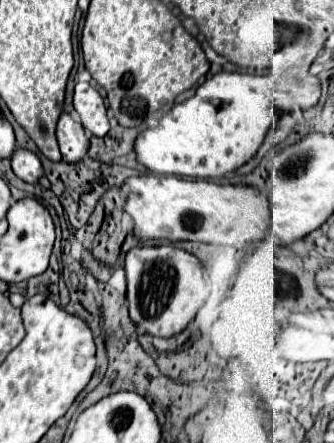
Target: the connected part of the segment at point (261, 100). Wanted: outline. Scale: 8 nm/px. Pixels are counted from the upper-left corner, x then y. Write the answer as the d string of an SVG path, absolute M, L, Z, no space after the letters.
M220 71L210 79L206 79L190 99L174 105L168 113L164 113L156 127L144 129L142 133L138 133L134 141L136 159L142 167L158 175L204 177L204 179L224 177L226 173L238 169L240 165L248 163L256 155L256 151L266 139L266 133L272 121L278 117L276 111L278 109L274 105L274 91L270 89L266 77Z

